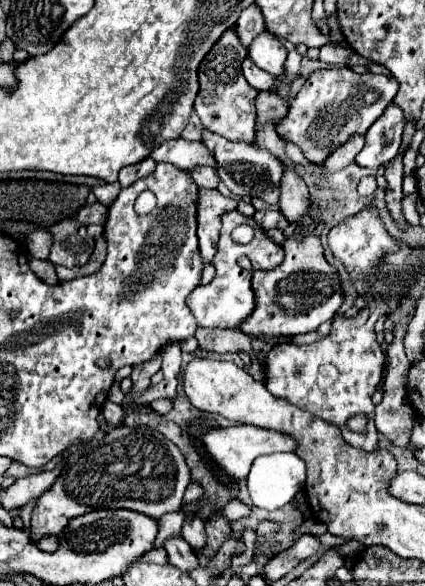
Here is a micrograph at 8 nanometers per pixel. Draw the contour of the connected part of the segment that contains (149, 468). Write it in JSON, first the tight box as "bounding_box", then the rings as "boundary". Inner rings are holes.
{"bounding_box":[29,426,189,544],"boundary":[[[117,426],[101,440],[93,440],[67,456],[57,480],[37,498],[29,538],[35,544],[45,536],[57,536],[71,518],[99,508],[125,508],[161,518],[167,512],[179,510],[187,484],[189,468],[183,454],[157,428]]]}

